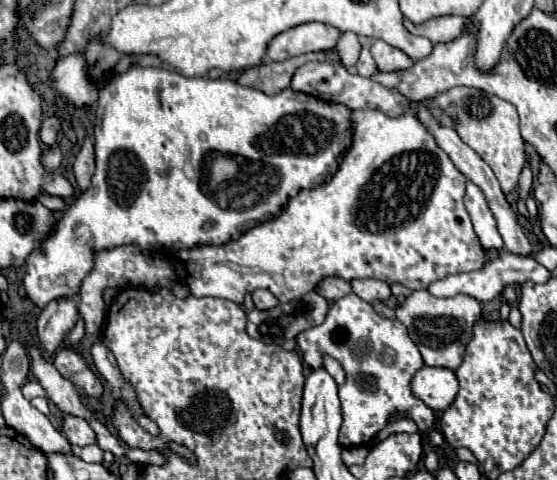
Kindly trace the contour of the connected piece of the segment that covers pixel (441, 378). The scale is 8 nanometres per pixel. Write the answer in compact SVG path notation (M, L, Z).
M422 367L412 377L412 395L424 401L432 411L444 411L456 399L458 379L444 367Z

